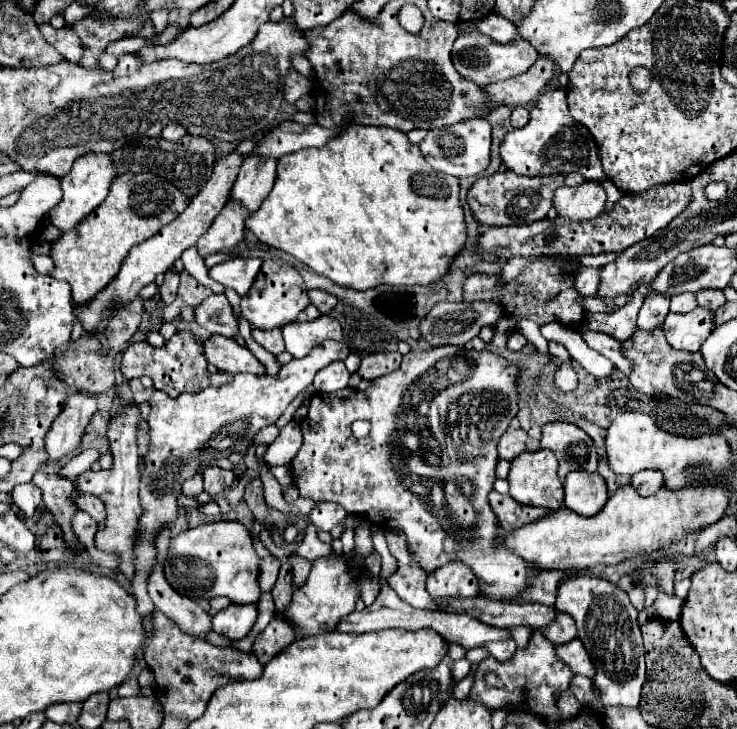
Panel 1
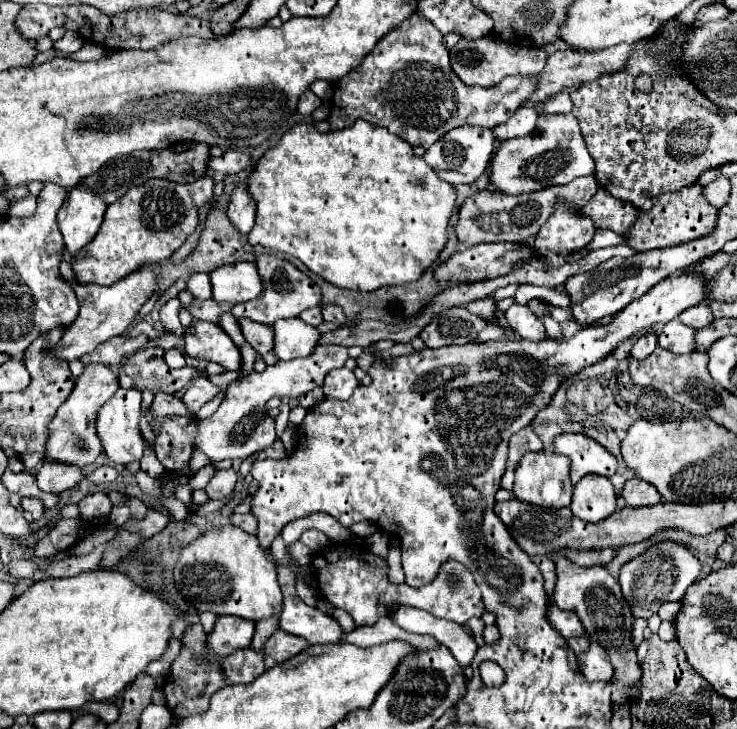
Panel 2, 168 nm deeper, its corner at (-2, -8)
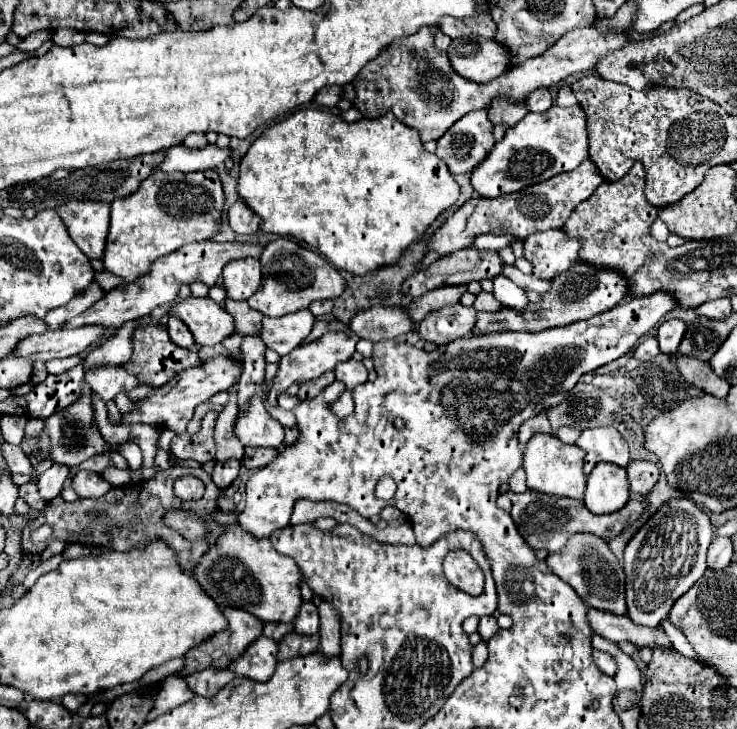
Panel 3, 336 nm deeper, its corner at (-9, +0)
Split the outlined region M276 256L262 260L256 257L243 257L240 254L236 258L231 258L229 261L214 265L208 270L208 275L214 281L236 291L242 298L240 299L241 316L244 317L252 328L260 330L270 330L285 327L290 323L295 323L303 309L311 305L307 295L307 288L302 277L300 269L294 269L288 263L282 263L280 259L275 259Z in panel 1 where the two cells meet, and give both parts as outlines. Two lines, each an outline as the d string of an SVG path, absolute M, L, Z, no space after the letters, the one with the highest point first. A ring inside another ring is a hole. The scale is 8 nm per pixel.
M238 254L236 258L214 265L208 270L208 275L224 287L233 289L238 295L245 296L254 284L262 262L262 258L243 257Z
M276 256L263 260L262 267L249 292L240 299L241 316L252 328L270 330L295 323L303 309L311 305L300 269L282 263Z

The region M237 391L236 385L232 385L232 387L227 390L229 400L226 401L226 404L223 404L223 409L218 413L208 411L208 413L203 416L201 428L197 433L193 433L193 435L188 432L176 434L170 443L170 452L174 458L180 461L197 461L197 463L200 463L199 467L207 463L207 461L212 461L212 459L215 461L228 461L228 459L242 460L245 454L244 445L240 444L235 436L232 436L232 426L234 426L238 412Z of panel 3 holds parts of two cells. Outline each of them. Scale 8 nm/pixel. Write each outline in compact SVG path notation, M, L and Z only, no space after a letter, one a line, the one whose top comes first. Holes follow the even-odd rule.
M237 387L227 390L229 400L223 404L223 409L218 412L217 422L214 428L214 444L216 448L215 461L228 461L228 459L242 460L244 457L244 445L232 436L232 426L238 412Z
M208 411L203 416L201 428L197 433L184 432L176 434L171 440L170 452L174 458L180 461L197 461L199 467L207 461L215 459L214 428L217 422L218 413Z

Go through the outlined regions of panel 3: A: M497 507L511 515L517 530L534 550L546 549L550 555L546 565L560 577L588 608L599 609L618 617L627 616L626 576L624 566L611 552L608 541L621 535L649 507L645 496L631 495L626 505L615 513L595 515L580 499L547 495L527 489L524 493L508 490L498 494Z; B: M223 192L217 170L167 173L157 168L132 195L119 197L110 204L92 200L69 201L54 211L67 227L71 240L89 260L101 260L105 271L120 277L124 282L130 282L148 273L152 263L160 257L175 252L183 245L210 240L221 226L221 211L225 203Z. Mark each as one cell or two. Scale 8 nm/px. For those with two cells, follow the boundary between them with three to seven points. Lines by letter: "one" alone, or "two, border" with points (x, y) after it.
A: two, border (607, 542), (591, 533), (578, 532), (556, 552), (550, 554)
B: two, border (110, 204), (109, 225), (100, 259)

